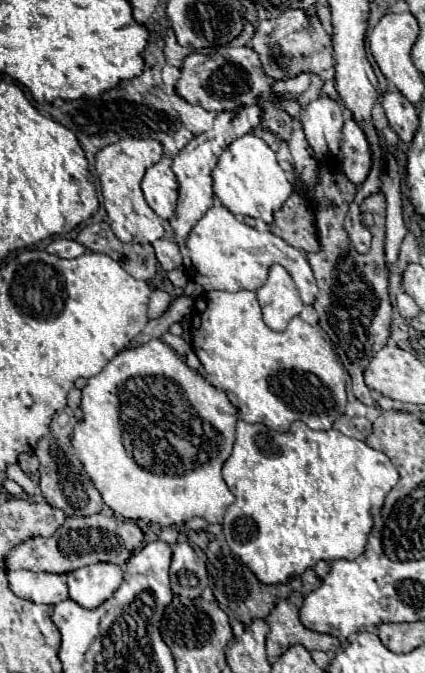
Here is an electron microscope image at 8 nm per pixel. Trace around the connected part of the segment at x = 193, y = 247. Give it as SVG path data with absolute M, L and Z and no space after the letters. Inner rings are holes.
M213 196L211 209L195 223L187 241L181 243L179 249L183 255L185 273L195 283L203 285L205 291L213 291L213 289L219 289L219 291L249 289L249 291L255 291L265 283L269 267L273 263L279 263L293 277L297 291L299 291L305 305L311 305L319 293L313 271L311 271L305 255L299 249L291 247L289 243L285 243L281 237L273 235L271 231L261 233L261 231L237 221L235 215L231 211L227 211L219 198L215 196Z

